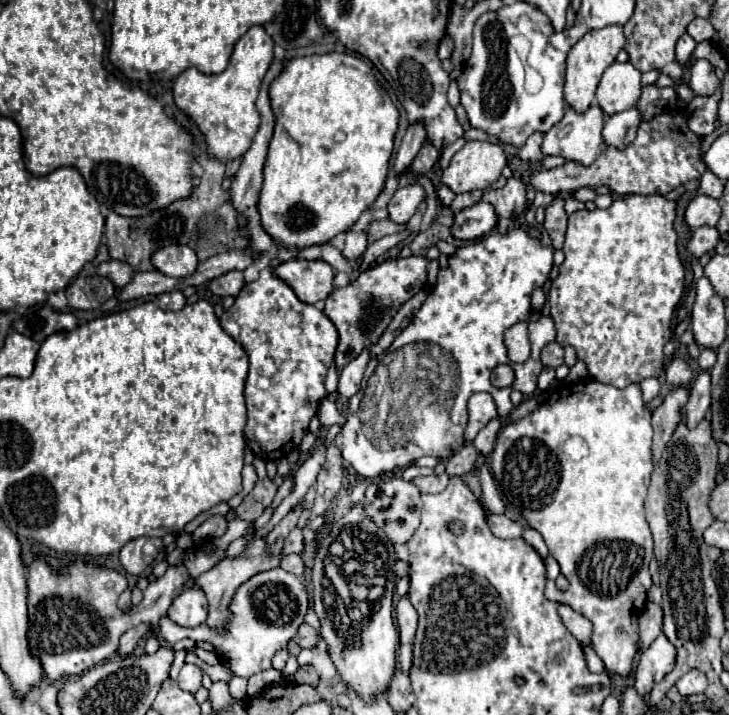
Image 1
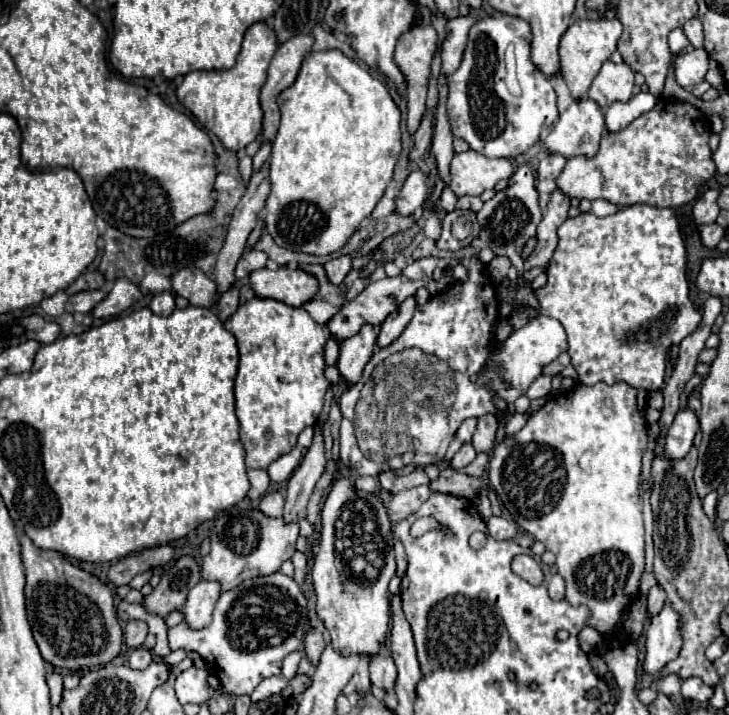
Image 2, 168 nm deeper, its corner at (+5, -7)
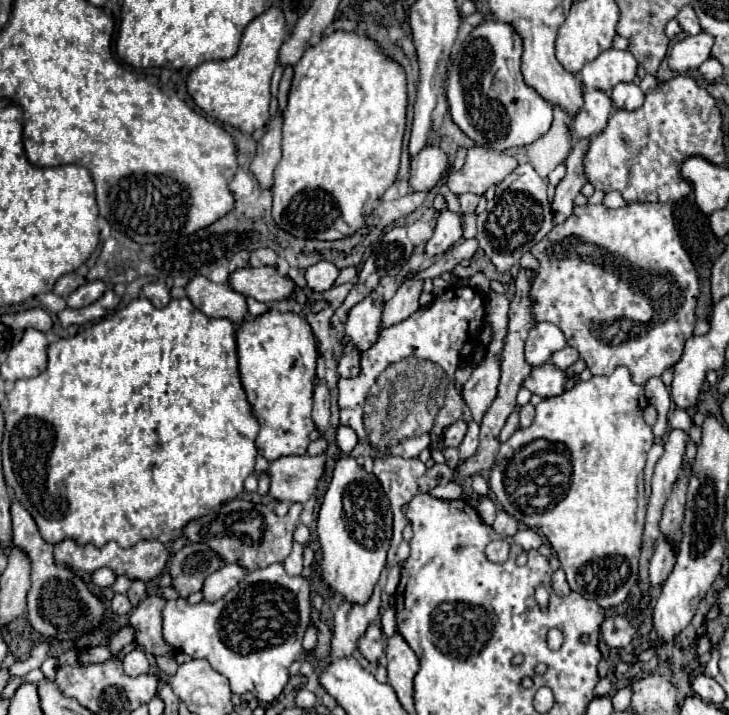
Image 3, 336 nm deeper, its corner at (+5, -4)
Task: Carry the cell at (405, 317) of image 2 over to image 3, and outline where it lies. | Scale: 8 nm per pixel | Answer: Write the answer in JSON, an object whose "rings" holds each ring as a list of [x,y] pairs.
{"rings":[[[406,278],[400,284],[400,288],[396,290],[394,298],[384,304],[382,326],[388,328],[388,326],[398,324],[398,322],[406,320],[408,316],[412,316],[420,308],[418,298],[422,294],[422,286],[424,286],[424,280],[420,280],[420,278]]]}

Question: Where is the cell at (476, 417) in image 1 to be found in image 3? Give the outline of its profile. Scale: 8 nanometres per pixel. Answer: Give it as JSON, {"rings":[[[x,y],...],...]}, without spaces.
{"rings":[[[458,420],[458,422],[450,424],[444,430],[444,436],[442,436],[444,446],[460,446],[460,442],[462,442],[462,438],[466,434],[466,428],[468,428],[468,424],[464,420]]]}

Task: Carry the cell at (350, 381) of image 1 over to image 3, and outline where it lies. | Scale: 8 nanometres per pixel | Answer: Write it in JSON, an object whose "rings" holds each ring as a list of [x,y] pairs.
{"rings":[[[372,290],[362,302],[358,302],[350,312],[348,320],[344,324],[344,334],[350,338],[352,344],[358,344],[358,348],[366,350],[374,344],[378,338],[378,326],[382,316],[382,292]]]}

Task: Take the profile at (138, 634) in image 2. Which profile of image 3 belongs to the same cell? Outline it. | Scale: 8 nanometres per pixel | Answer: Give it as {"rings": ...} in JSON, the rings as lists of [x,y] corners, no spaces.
{"rings":[[[160,594],[146,596],[130,614],[130,624],[136,628],[136,642],[152,656],[172,656],[172,648],[162,640],[162,608],[166,600]]]}

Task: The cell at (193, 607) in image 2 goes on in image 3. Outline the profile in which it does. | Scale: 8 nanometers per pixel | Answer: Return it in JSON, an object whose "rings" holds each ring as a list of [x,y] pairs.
{"rings":[[[236,562],[222,566],[218,572],[210,574],[210,576],[206,578],[206,584],[204,584],[204,588],[202,588],[204,600],[206,600],[206,602],[216,602],[216,600],[220,600],[220,598],[222,598],[224,594],[228,594],[234,586],[238,586],[238,582],[246,578],[246,574],[248,574],[248,570],[246,570],[244,566],[240,566],[240,564],[236,564]]]}

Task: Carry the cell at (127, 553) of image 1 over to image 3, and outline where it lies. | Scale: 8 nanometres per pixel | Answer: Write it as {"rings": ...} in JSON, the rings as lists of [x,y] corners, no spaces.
{"rings":[[[98,568],[96,572],[90,574],[90,580],[100,588],[108,588],[116,580],[116,574],[110,568]]]}

